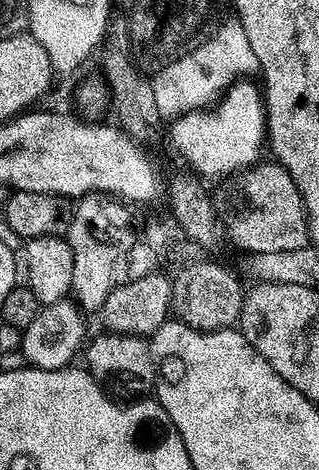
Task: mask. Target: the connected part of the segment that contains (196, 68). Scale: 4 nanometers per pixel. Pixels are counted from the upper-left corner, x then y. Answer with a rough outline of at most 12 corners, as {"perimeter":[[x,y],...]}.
{"perimeter":[[238,22],[151,81],[164,118],[195,114],[257,71]]}

